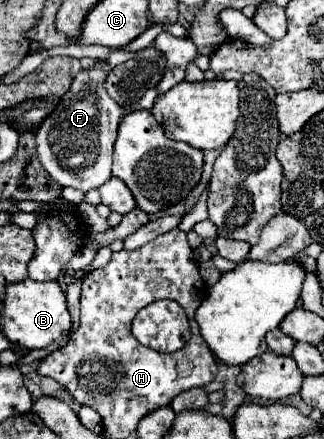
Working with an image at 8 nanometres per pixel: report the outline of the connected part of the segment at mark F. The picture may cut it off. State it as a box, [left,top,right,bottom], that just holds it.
[36,49,135,193]

